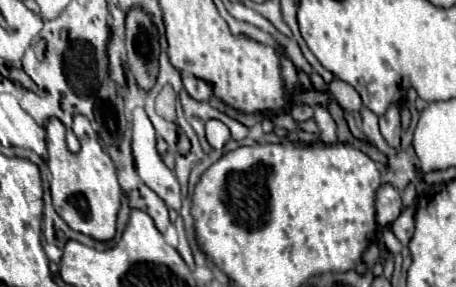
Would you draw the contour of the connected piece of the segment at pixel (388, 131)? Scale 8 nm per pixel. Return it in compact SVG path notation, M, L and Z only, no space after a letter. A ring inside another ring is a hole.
M390 104L388 112L386 112L384 116L380 116L380 132L382 132L384 140L386 140L392 148L398 148L400 132L402 132L402 126L400 126L400 108L398 108L398 104Z

